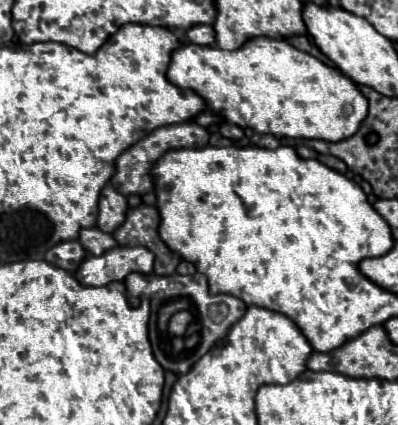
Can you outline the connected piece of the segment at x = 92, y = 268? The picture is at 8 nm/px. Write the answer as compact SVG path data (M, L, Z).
M117 246L103 256L87 256L87 262L83 262L75 276L85 286L105 286L109 282L123 282L133 272L153 274L153 254L143 246Z

